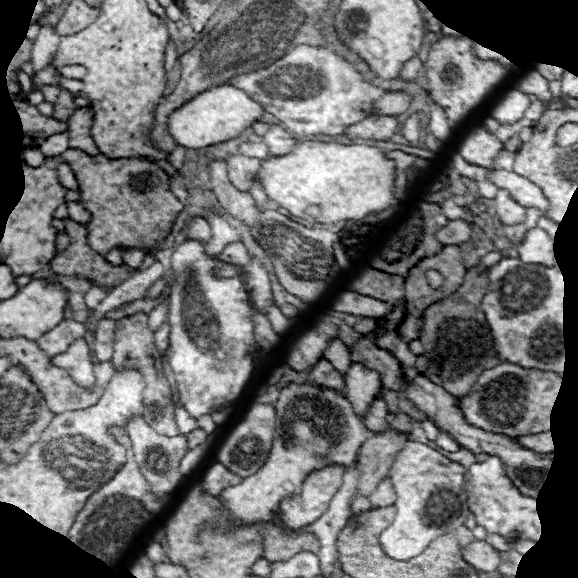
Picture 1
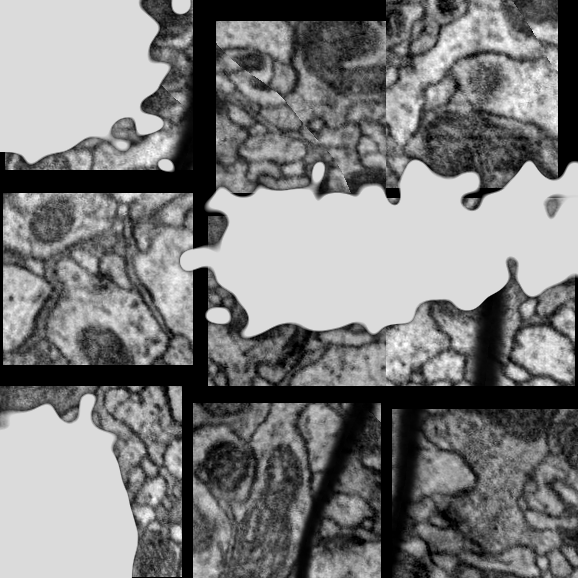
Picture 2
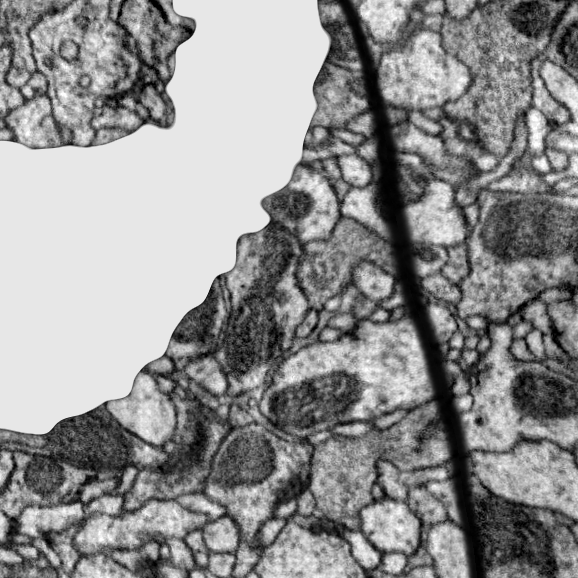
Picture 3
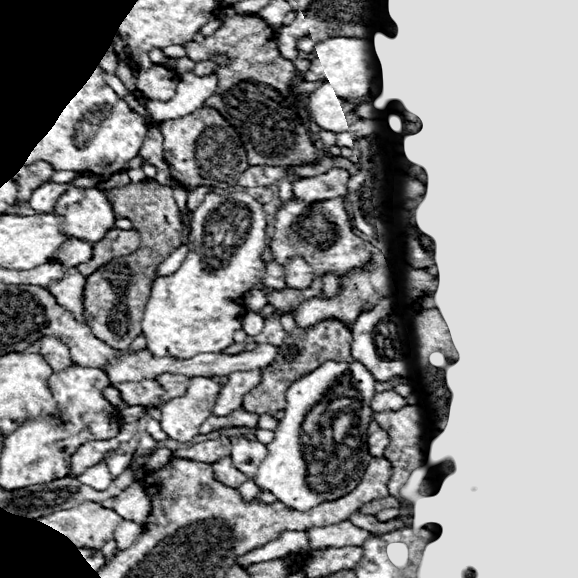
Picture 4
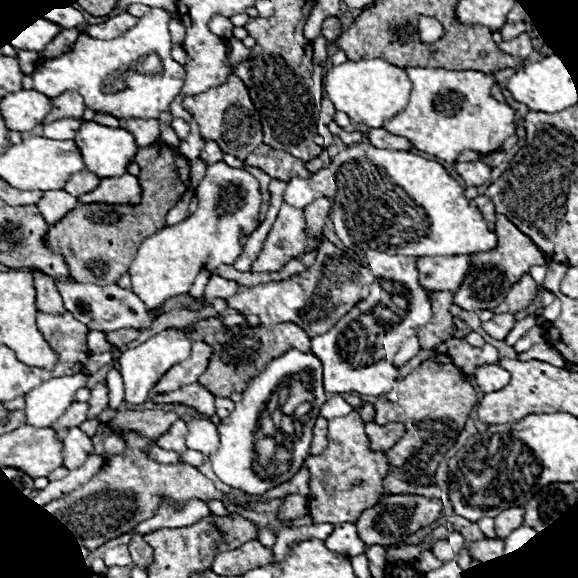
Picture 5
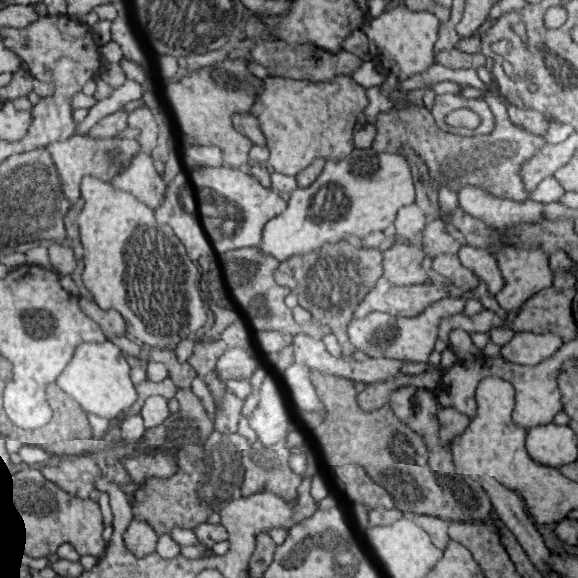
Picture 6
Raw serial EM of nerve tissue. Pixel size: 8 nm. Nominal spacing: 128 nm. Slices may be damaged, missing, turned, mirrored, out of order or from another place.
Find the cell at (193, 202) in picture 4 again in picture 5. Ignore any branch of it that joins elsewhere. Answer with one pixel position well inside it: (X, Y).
(211, 153)

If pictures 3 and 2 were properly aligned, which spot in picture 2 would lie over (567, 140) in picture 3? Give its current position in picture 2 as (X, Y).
(557, 534)

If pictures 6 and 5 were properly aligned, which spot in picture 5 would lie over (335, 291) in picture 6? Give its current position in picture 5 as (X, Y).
(231, 349)

